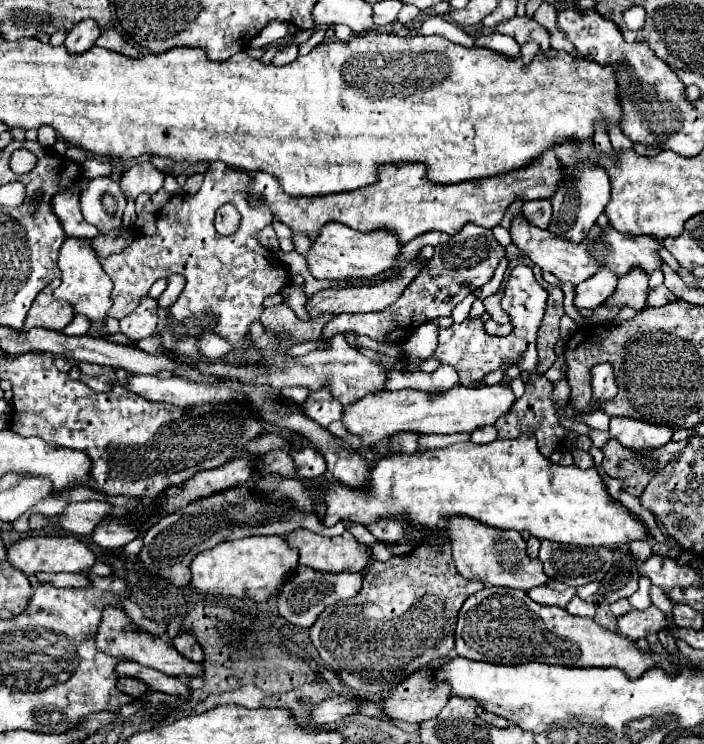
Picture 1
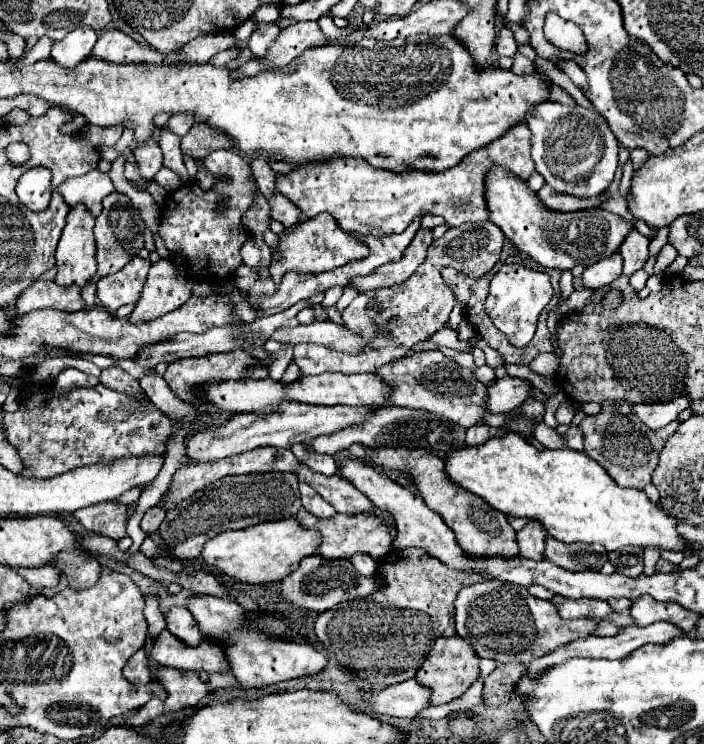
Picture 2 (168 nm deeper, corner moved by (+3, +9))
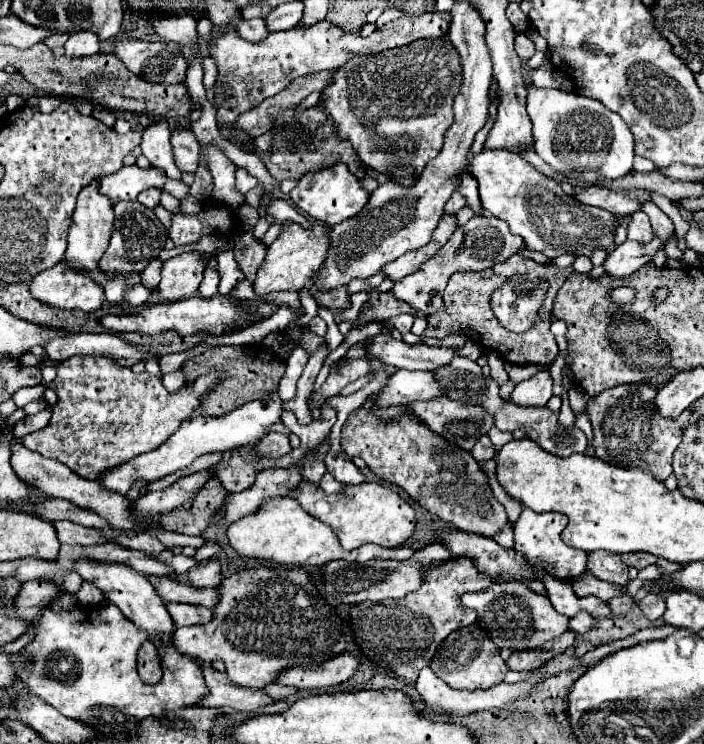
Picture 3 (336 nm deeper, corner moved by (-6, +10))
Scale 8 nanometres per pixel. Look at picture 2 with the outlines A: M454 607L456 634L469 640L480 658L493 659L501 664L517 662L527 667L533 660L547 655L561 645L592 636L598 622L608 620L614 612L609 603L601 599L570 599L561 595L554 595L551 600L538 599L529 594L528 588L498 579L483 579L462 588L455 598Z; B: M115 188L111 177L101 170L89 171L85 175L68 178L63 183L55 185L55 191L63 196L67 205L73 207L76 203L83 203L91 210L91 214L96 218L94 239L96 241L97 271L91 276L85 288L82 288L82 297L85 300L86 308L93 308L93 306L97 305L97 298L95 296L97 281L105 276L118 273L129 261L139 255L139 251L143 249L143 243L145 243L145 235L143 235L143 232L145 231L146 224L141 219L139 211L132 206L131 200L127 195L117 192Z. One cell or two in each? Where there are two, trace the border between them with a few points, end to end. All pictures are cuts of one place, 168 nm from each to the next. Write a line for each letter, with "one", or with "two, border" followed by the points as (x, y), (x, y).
A: two, border (551, 600), (556, 611), (563, 618), (593, 618), (597, 622)
B: two, border (116, 192), (109, 194), (101, 202), (101, 211), (95, 217)

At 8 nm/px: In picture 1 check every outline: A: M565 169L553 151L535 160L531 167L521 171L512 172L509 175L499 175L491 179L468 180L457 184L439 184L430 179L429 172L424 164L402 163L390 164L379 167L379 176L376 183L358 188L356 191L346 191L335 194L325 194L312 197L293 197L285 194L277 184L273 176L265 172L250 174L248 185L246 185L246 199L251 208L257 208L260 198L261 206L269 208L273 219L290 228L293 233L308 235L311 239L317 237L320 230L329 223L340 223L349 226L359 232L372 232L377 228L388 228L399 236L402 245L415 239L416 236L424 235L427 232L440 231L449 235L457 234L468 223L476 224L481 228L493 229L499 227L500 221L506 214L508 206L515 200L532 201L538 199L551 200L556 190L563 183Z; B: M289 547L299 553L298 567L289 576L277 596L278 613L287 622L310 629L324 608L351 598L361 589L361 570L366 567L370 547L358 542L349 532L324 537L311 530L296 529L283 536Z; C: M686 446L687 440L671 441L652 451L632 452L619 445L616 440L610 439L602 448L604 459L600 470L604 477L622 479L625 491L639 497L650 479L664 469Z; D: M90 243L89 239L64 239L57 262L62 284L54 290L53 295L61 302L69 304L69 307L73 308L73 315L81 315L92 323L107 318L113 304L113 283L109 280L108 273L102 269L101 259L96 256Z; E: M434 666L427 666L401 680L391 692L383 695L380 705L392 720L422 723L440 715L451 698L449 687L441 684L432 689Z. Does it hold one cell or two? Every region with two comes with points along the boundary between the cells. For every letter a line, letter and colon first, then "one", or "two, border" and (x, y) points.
A: one
B: two, border (298, 565), (304, 565), (325, 572), (349, 571), (360, 573)
C: one
D: one
E: one

